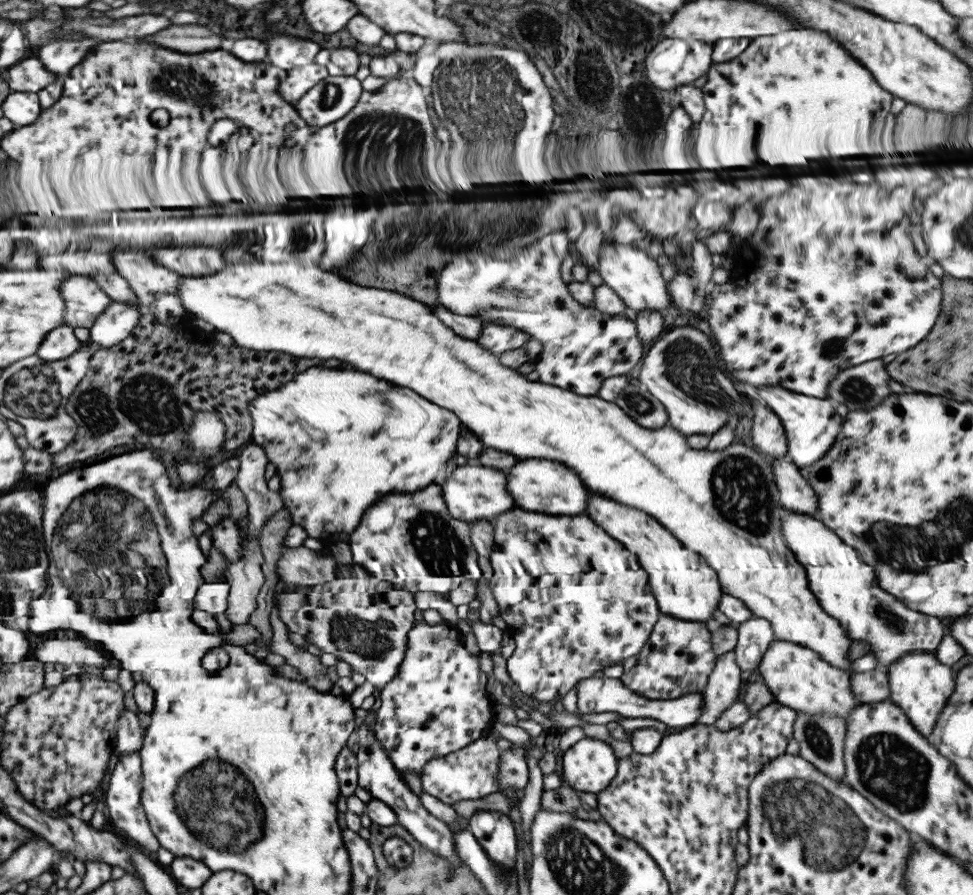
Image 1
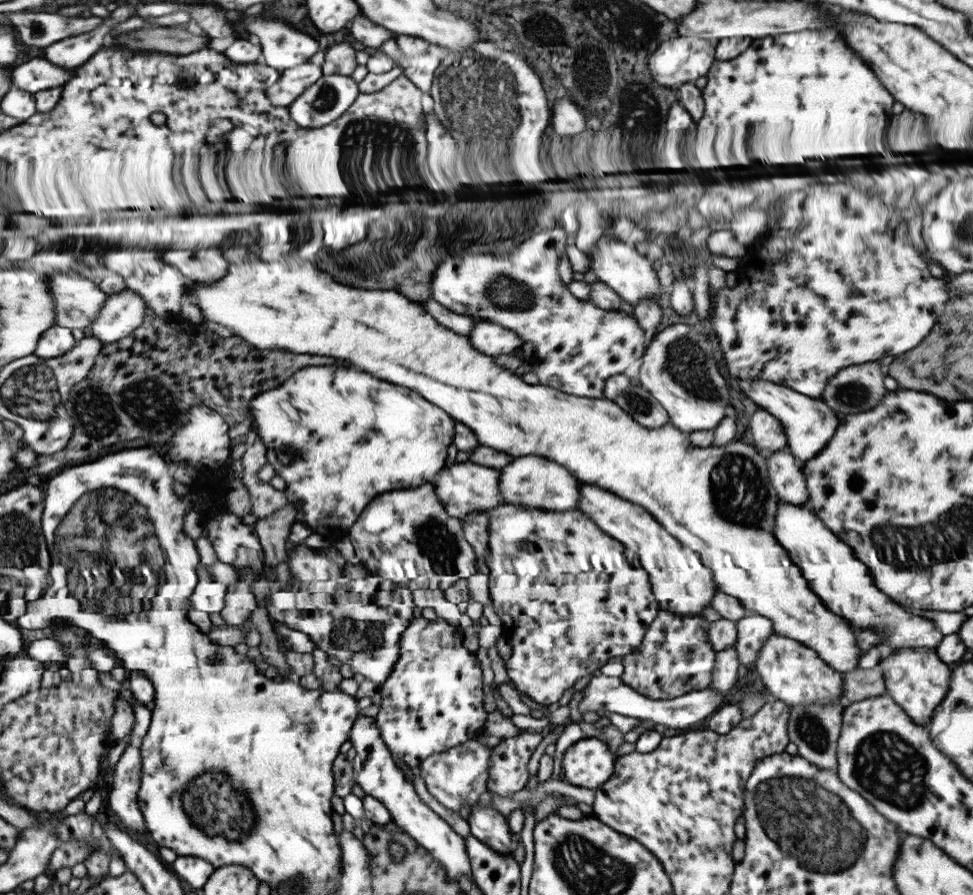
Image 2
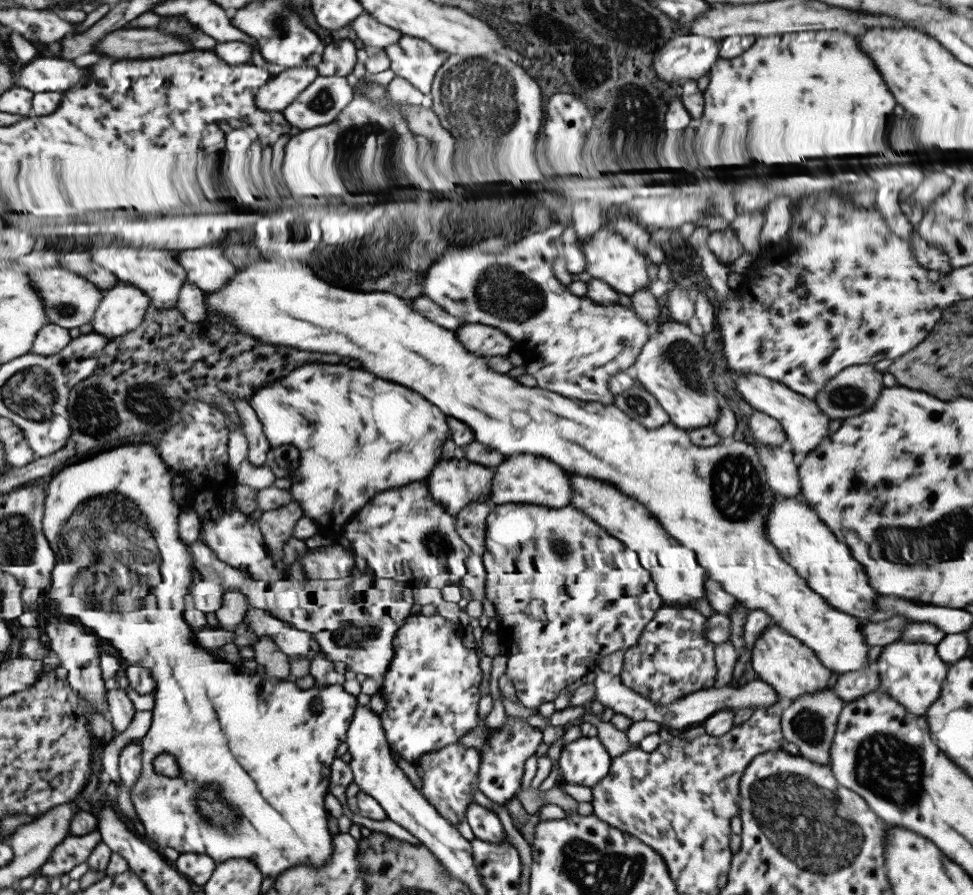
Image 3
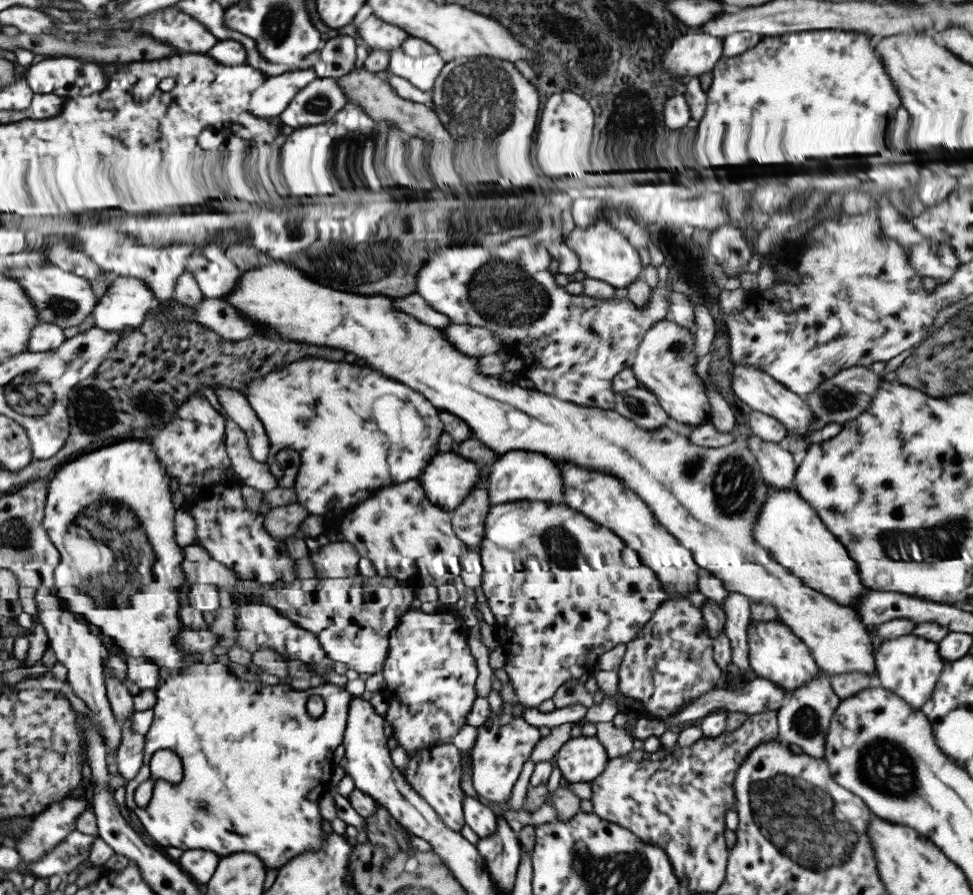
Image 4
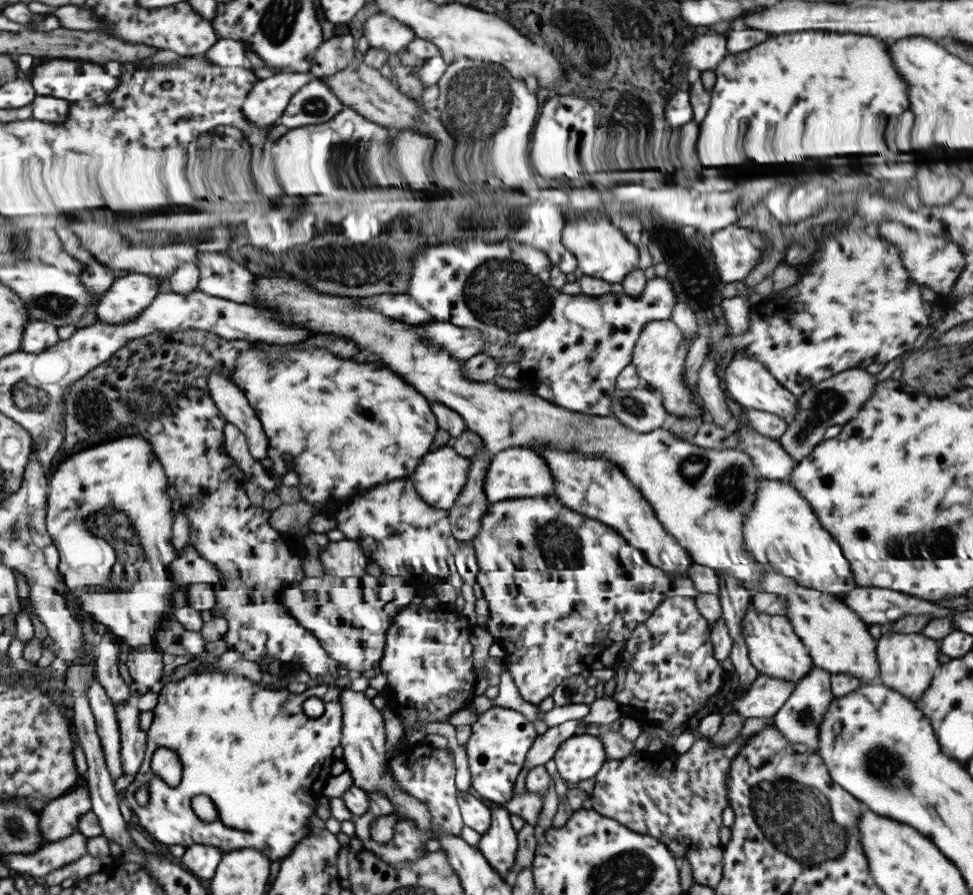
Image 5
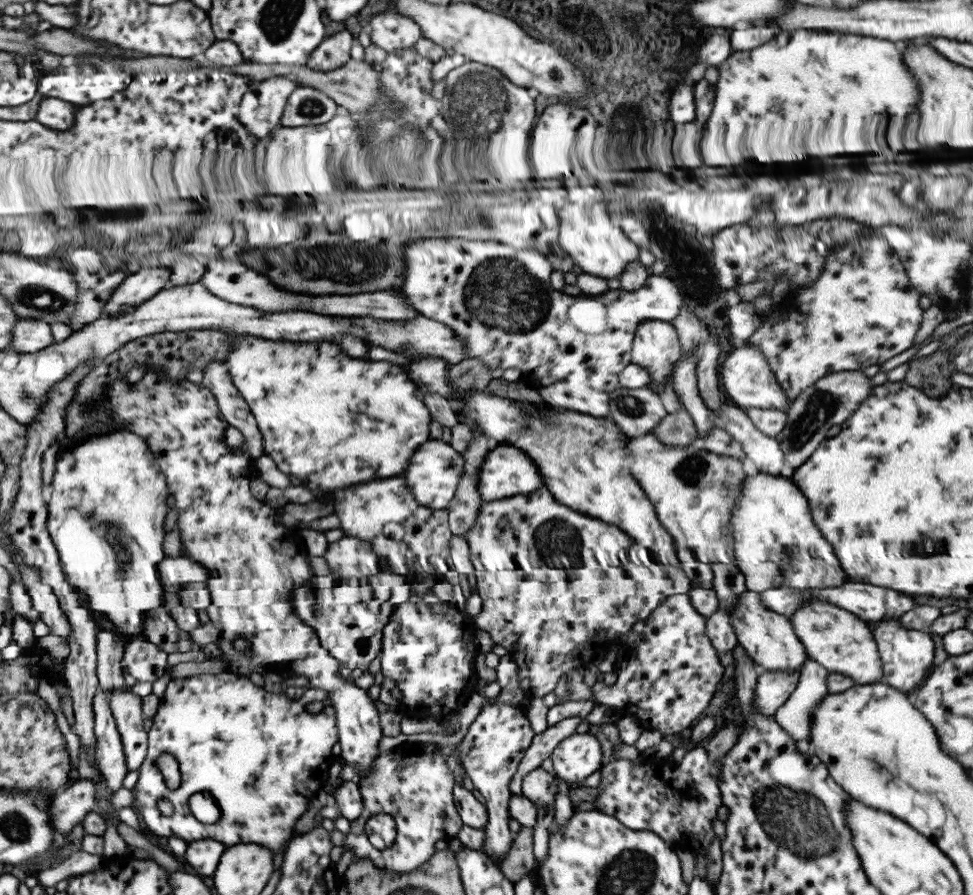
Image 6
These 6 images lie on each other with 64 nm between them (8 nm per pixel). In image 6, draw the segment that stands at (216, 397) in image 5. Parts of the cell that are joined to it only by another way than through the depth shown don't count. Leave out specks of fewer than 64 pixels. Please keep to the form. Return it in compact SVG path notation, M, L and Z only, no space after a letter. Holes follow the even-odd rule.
M209 362L203 370L202 386L208 388L217 402L225 422L239 430L247 444L247 454L254 460L263 456L263 439L247 403L233 386L223 363Z

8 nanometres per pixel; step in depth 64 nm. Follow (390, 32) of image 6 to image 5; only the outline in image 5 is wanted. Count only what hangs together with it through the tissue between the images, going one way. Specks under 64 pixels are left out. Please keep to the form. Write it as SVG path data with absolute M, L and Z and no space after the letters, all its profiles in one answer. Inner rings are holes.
M379 12L367 17L363 26L368 46L389 54L405 49L405 45L415 37L411 26L405 26L403 22Z

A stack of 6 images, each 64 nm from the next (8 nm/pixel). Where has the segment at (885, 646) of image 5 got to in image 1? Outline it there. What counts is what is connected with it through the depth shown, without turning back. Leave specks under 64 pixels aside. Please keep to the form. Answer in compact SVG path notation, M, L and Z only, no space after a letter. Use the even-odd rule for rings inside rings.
M913 651L897 658L893 664L886 667L887 681L889 681L889 698L909 720L913 729L923 738L933 733L937 718L944 711L947 698L953 692L954 672L950 666L941 664L933 652Z

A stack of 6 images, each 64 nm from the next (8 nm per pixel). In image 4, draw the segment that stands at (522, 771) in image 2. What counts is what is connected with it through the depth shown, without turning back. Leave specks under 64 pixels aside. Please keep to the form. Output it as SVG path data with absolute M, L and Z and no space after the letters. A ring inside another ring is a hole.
M507 710L498 716L490 712L487 720L477 727L477 740L468 751L472 770L471 781L476 794L497 804L507 803L523 763L529 759L535 744L540 739L538 728L526 724L521 716L512 716Z

